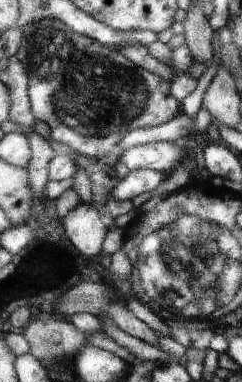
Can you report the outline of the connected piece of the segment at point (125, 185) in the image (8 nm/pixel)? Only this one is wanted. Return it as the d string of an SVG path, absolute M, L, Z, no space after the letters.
M140 168L130 171L124 179L112 189L111 199L114 201L132 202L132 199L142 193L155 190L165 181L167 174L149 168Z

